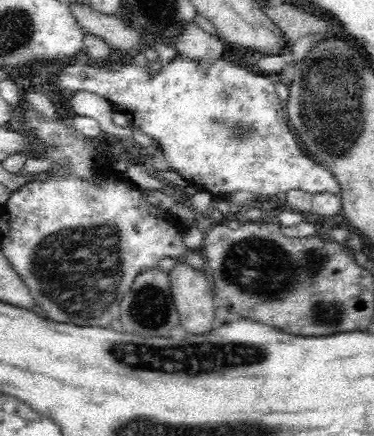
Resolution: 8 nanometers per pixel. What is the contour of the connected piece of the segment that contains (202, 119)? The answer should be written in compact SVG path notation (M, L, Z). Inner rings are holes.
M82 49L81 53L73 58L67 66L64 66L61 70L57 70L55 76L56 77L51 81L51 84L53 84L55 88L59 88L61 92L70 91L71 94L73 94L73 92L78 90L87 90L107 99L110 104L112 104L112 107L117 108L117 112L121 112L121 114L127 116L129 123L131 123L131 127L137 128L151 139L157 141L160 150L167 158L166 164L169 164L172 170L177 171L177 173L183 176L183 178L190 184L194 183L198 186L203 186L205 191L209 192L212 196L224 197L227 194L237 191L249 192L255 195L255 198L262 195L281 196L290 190L296 189L303 190L303 192L312 195L327 192L341 196L339 182L335 178L335 175L332 174L332 171L324 164L319 163L317 160L309 156L309 151L303 142L301 142L299 135L293 133L289 121L285 119L285 112L283 111L285 103L277 97L275 85L273 85L273 82L269 77L251 72L235 63L230 63L224 57L219 58L219 60L213 62L213 64L207 64L206 62L197 62L176 55L169 64L161 68L159 73L149 77L149 65L145 66L145 68L139 68L138 66L135 66L134 63L123 64L120 67L98 66L97 63L91 60L91 58L88 58L88 55L85 54Z

